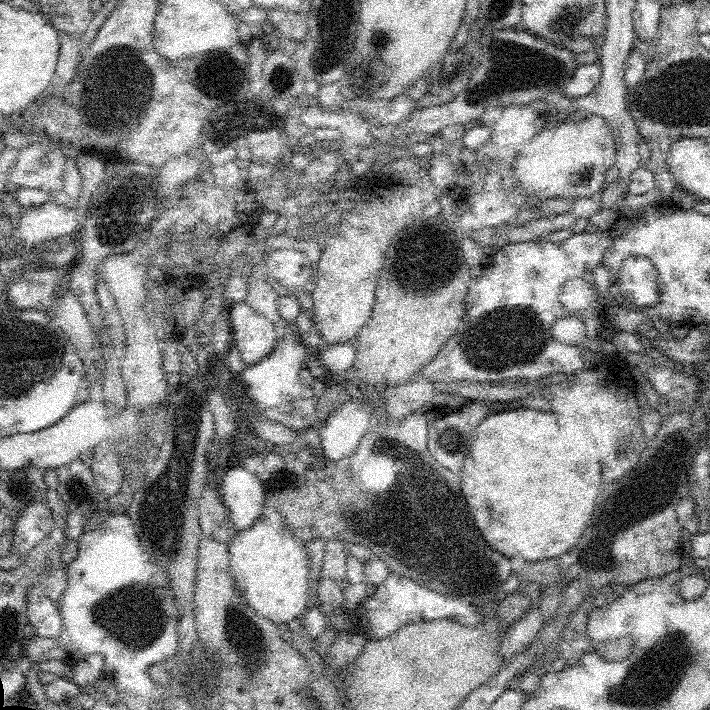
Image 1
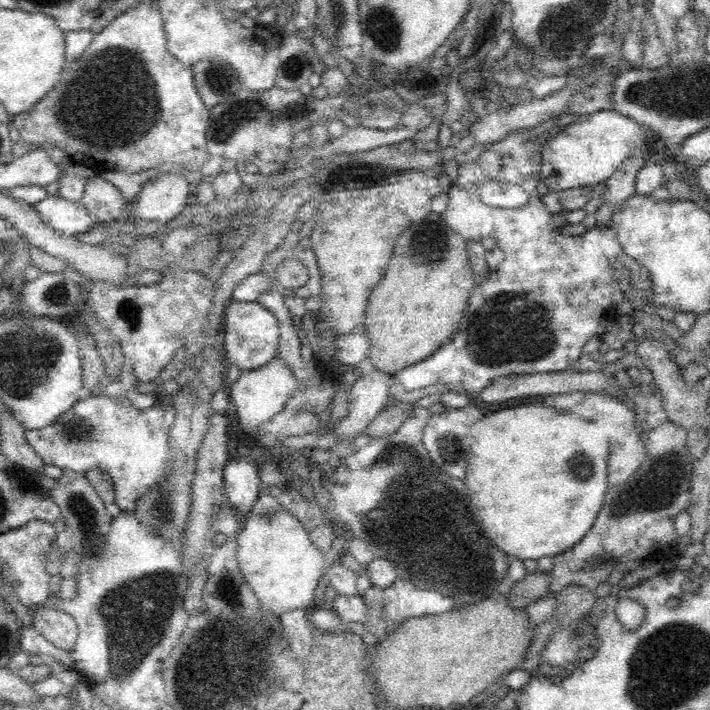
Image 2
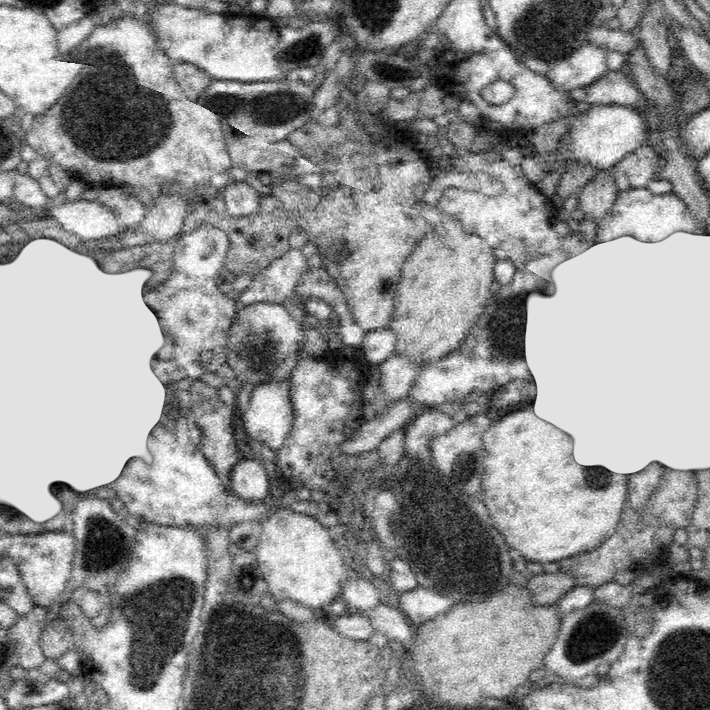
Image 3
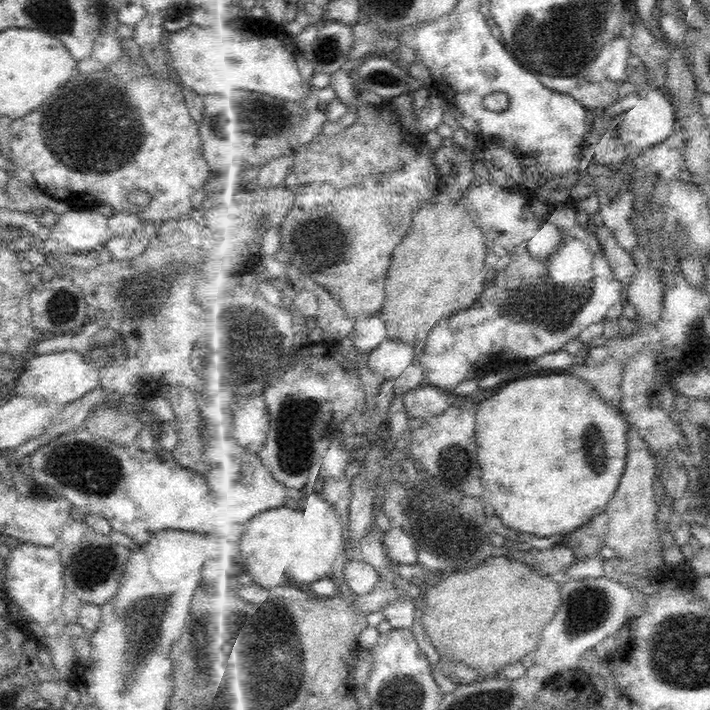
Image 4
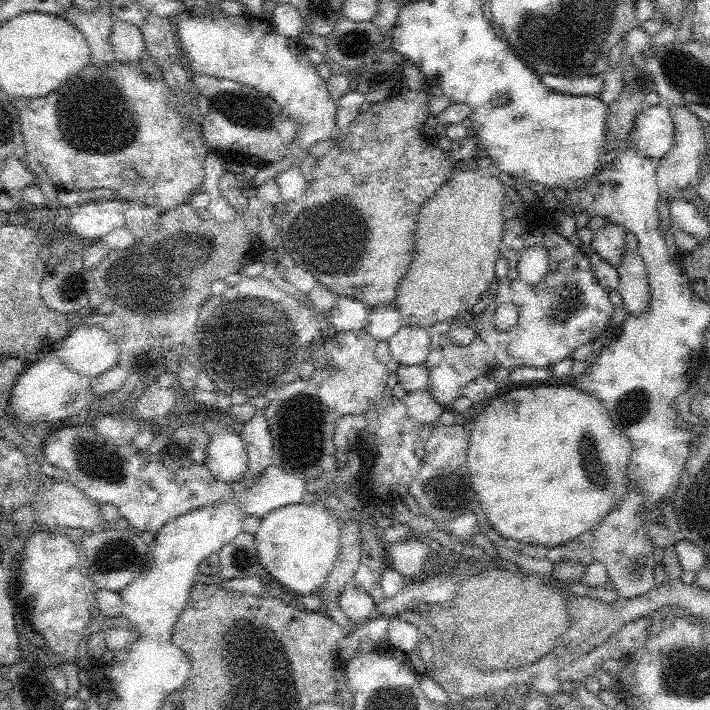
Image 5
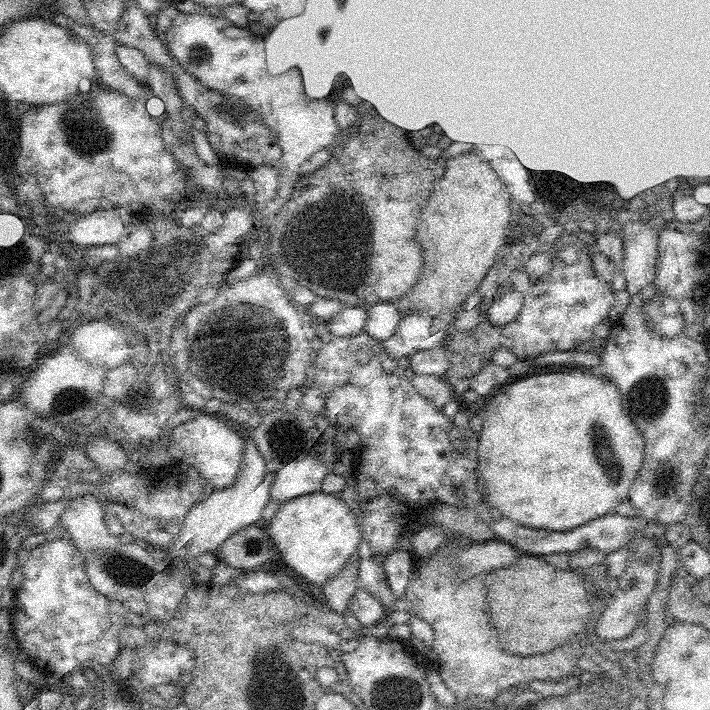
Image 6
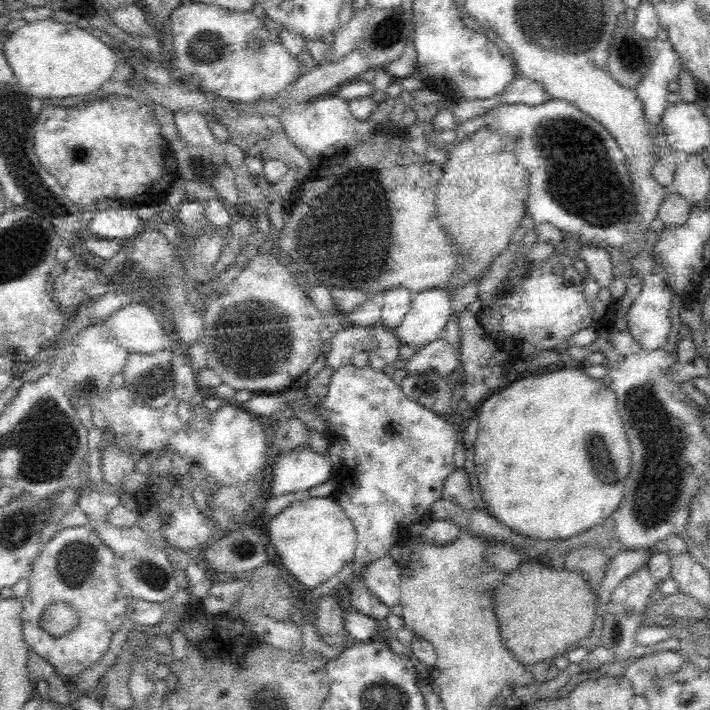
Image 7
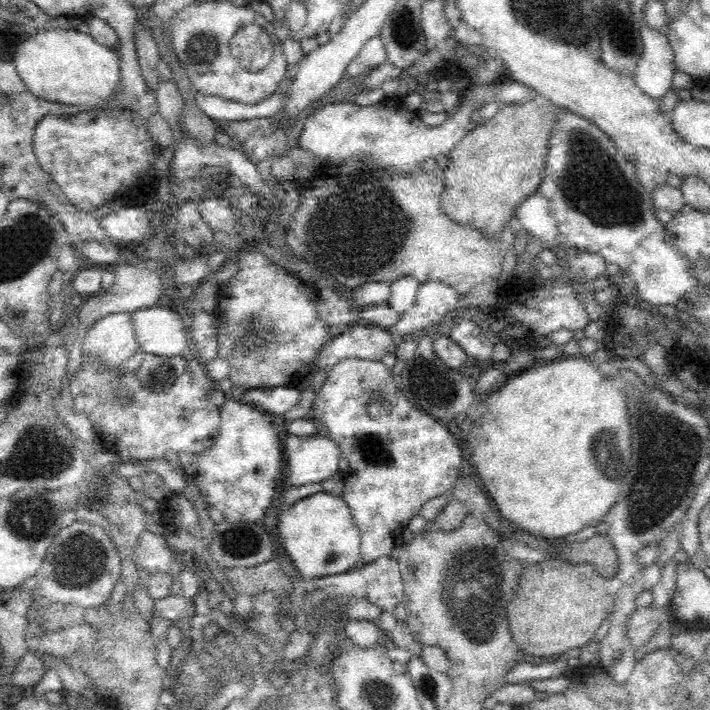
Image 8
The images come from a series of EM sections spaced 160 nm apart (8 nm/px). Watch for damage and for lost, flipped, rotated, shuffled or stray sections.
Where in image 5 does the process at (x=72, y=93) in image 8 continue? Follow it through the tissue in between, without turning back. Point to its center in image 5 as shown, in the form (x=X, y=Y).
(x=31, y=55)

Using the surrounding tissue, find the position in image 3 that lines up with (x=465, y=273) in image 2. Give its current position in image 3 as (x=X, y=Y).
(x=479, y=279)

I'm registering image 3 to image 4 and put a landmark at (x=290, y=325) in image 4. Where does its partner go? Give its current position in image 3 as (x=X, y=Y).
(x=311, y=328)

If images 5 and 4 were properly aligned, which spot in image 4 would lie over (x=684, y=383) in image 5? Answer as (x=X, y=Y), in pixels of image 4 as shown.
(x=690, y=367)

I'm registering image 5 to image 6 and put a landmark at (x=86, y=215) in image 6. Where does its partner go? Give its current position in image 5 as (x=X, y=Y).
(x=95, y=207)

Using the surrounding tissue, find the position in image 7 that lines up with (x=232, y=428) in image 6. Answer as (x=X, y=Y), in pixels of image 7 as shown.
(x=241, y=420)

